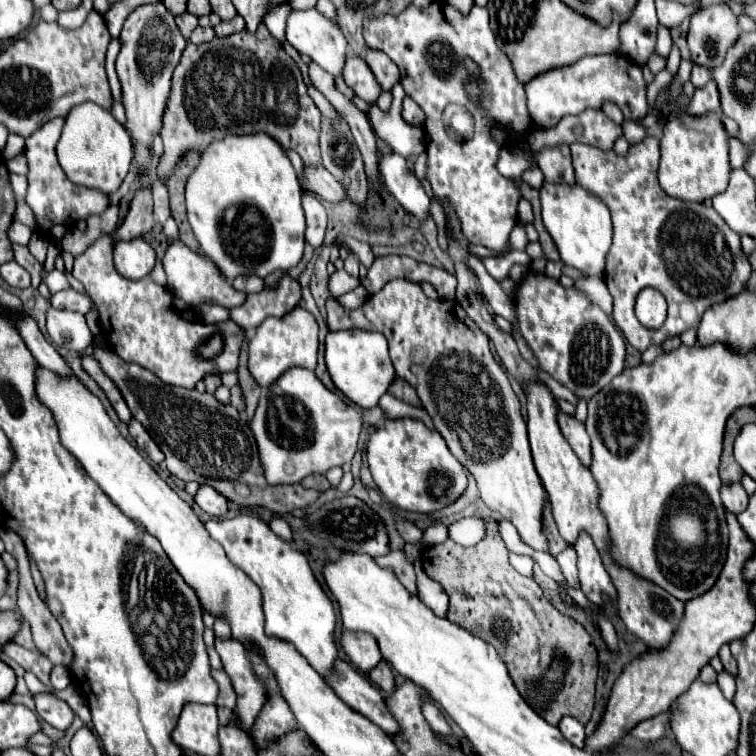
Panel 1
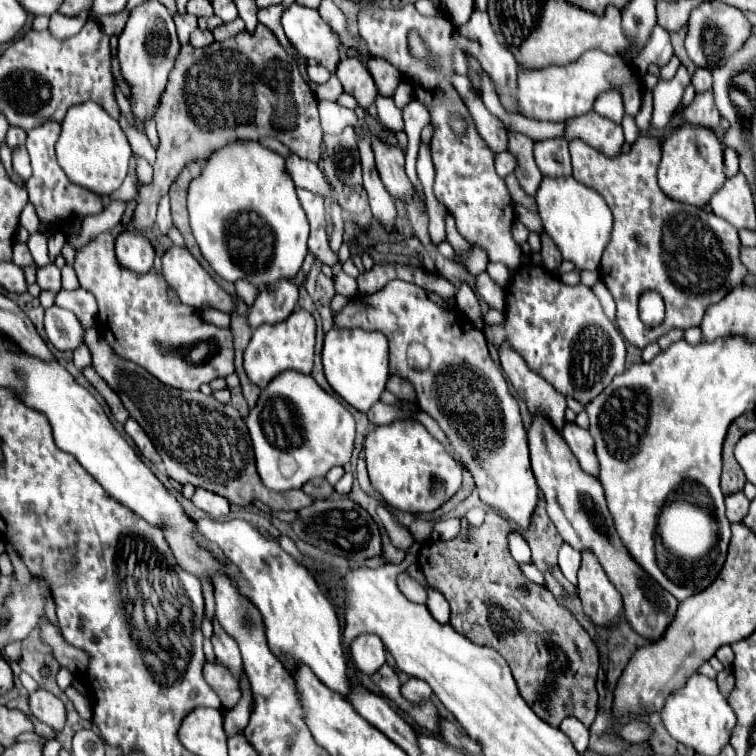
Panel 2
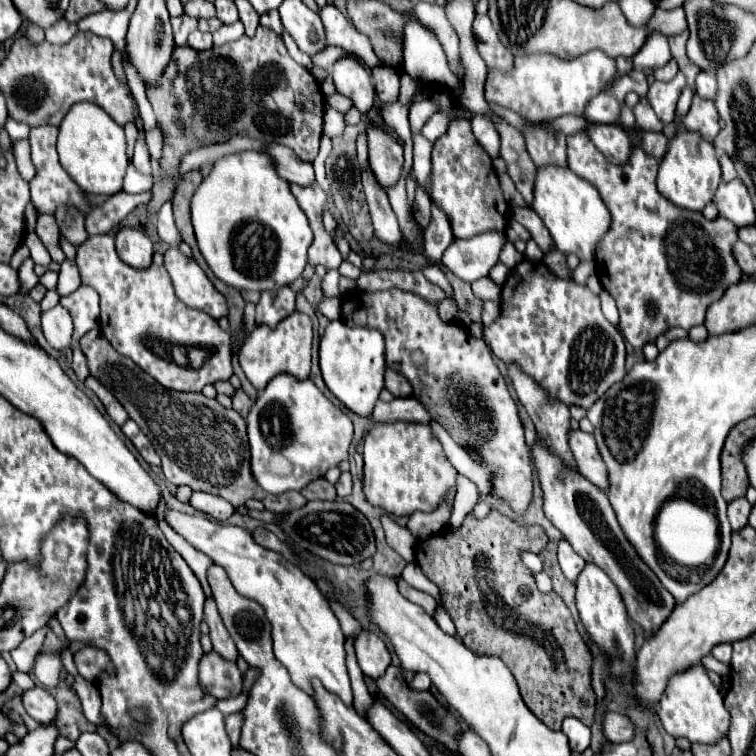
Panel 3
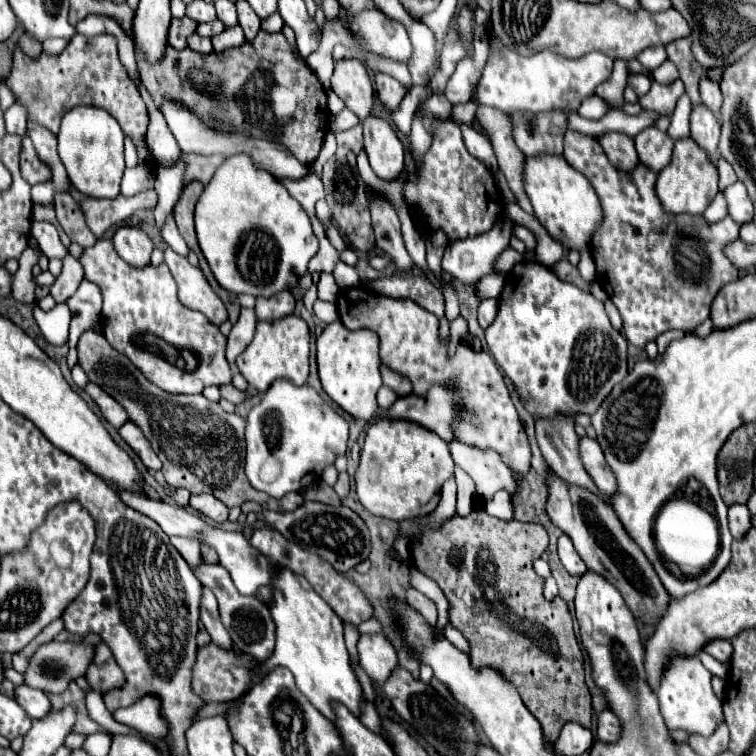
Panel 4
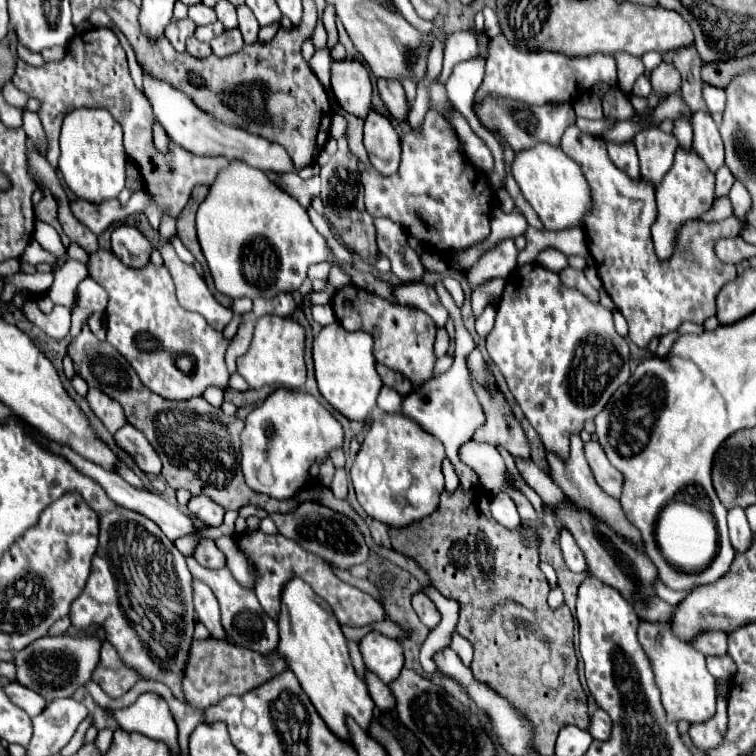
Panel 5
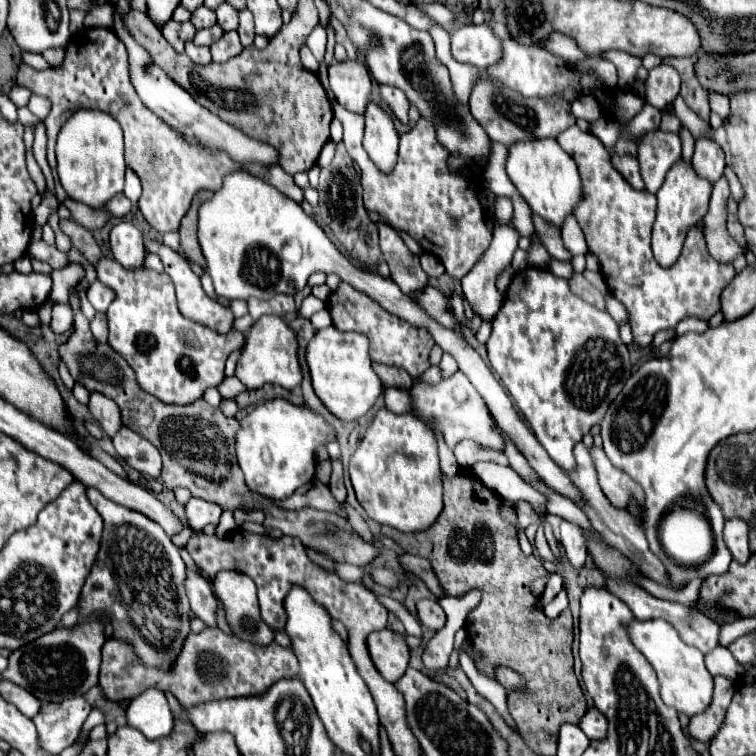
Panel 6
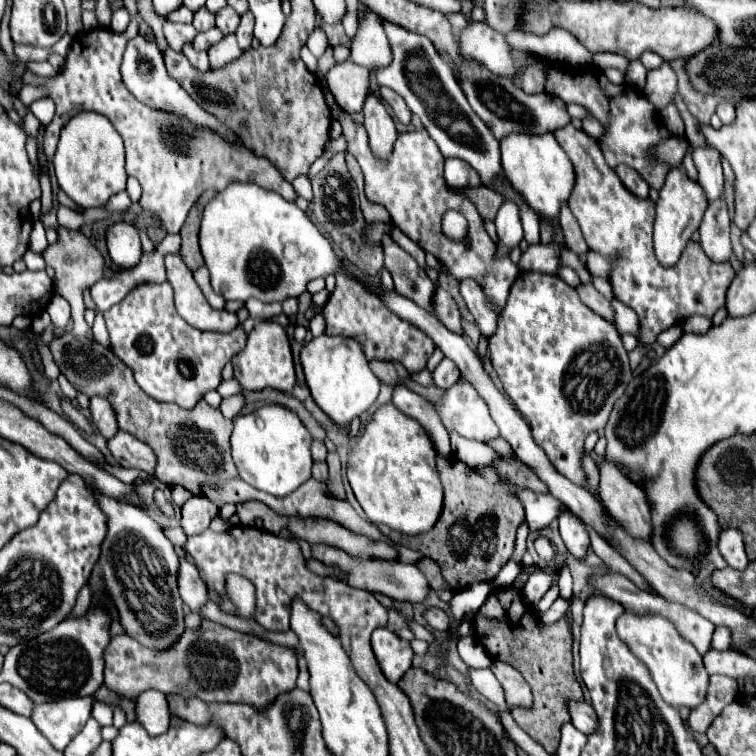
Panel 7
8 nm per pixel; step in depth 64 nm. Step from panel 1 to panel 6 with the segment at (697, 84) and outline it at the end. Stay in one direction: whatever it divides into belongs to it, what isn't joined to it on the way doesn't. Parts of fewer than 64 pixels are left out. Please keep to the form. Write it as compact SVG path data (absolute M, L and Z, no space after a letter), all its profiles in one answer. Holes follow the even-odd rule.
M708 92L708 100L712 112L716 112L722 118L728 116L728 96L720 96L718 92Z

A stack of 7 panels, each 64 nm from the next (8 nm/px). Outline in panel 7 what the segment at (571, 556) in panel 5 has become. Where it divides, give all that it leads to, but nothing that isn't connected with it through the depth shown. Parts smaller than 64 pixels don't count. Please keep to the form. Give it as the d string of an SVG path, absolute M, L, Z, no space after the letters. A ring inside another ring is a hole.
M560 516L560 530L562 530L562 540L568 548L568 552L576 558L582 560L590 548L590 538L584 526L576 520L576 516Z

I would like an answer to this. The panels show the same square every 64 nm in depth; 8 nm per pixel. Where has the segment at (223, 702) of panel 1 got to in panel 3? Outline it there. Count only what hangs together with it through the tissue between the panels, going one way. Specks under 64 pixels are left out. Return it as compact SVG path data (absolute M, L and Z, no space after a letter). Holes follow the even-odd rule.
M216 652L204 654L200 660L200 684L216 698L234 698L242 692L240 670L234 662L224 660Z

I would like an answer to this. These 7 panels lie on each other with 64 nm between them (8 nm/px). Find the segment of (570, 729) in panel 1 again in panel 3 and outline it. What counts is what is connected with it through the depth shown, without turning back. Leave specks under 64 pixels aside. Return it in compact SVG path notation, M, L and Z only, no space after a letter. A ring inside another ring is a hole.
M566 718L562 724L562 732L568 736L572 752L584 752L590 746L590 728L584 726L580 720Z

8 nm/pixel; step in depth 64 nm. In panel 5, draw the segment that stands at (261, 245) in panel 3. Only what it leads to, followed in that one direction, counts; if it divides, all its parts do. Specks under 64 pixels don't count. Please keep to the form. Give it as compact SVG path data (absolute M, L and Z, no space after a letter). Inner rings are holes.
M232 160L228 168L220 170L214 184L208 190L208 196L198 206L196 212L198 242L206 256L208 268L212 272L216 288L230 298L272 298L280 292L294 292L306 280L306 270L312 264L326 260L326 240L318 234L314 224L308 218L308 212L288 196L280 186L270 182L270 178L244 164L242 160Z

